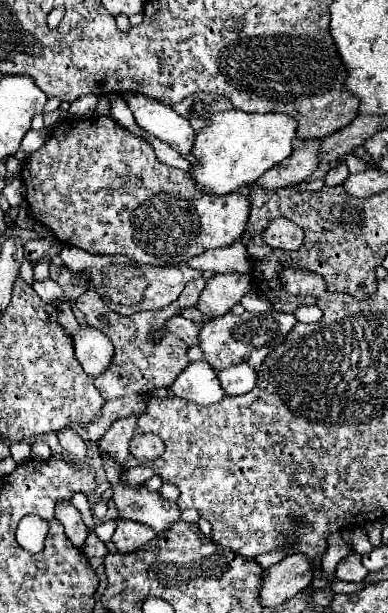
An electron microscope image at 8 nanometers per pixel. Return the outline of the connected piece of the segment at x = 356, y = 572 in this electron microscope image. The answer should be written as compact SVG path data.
M348 555L336 565L336 577L342 581L356 581L360 583L368 575L366 567L360 563L360 555Z

